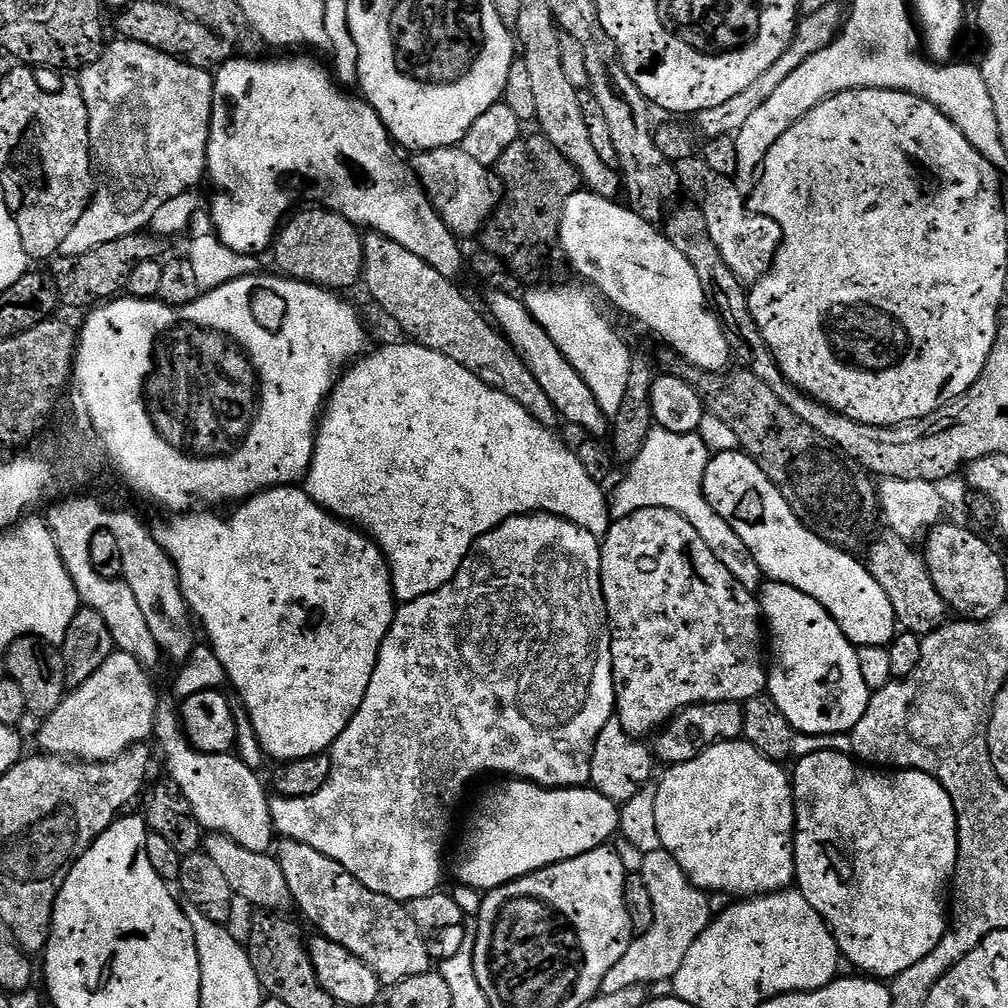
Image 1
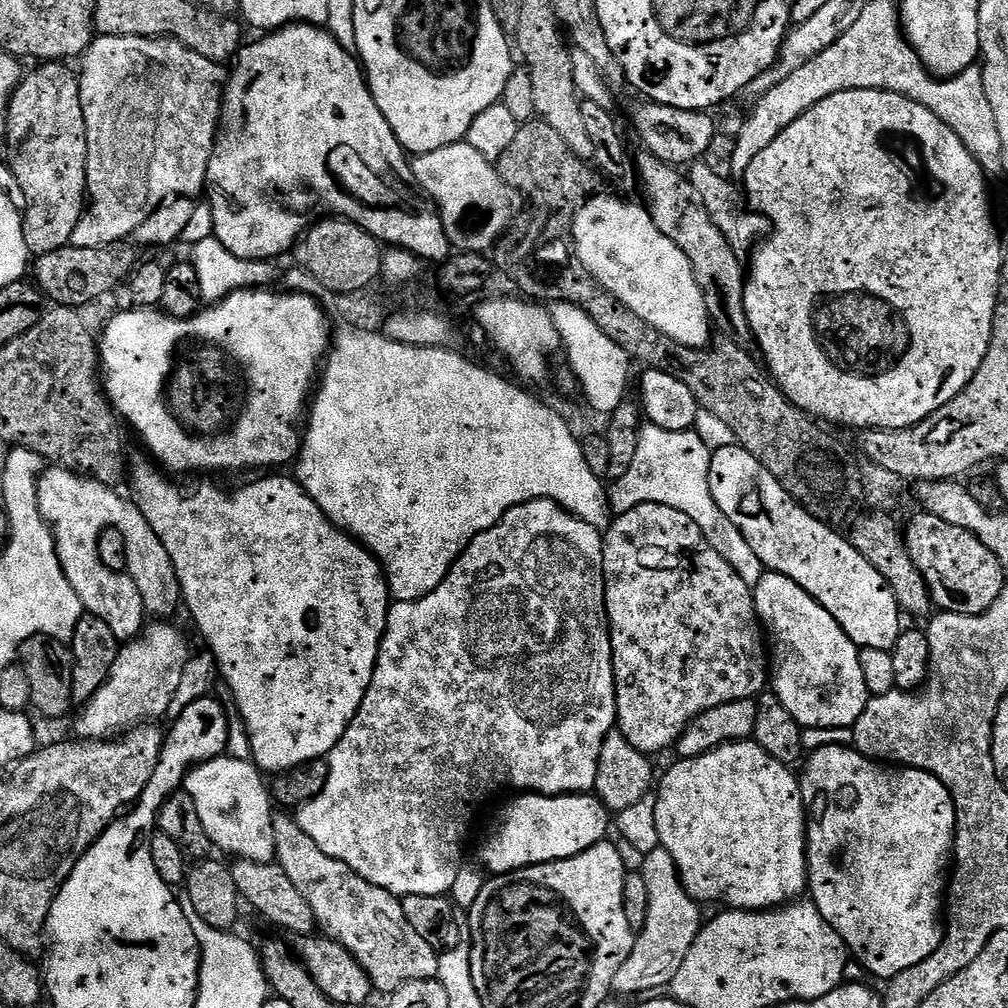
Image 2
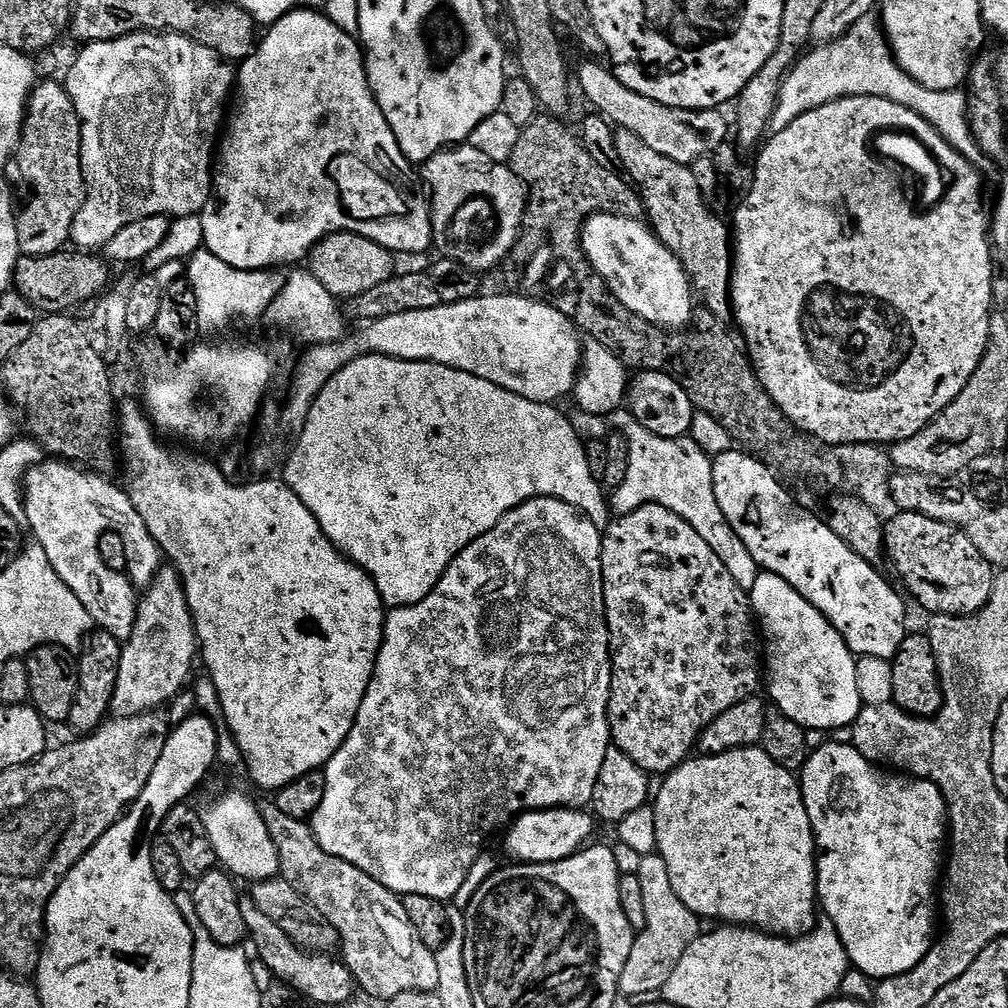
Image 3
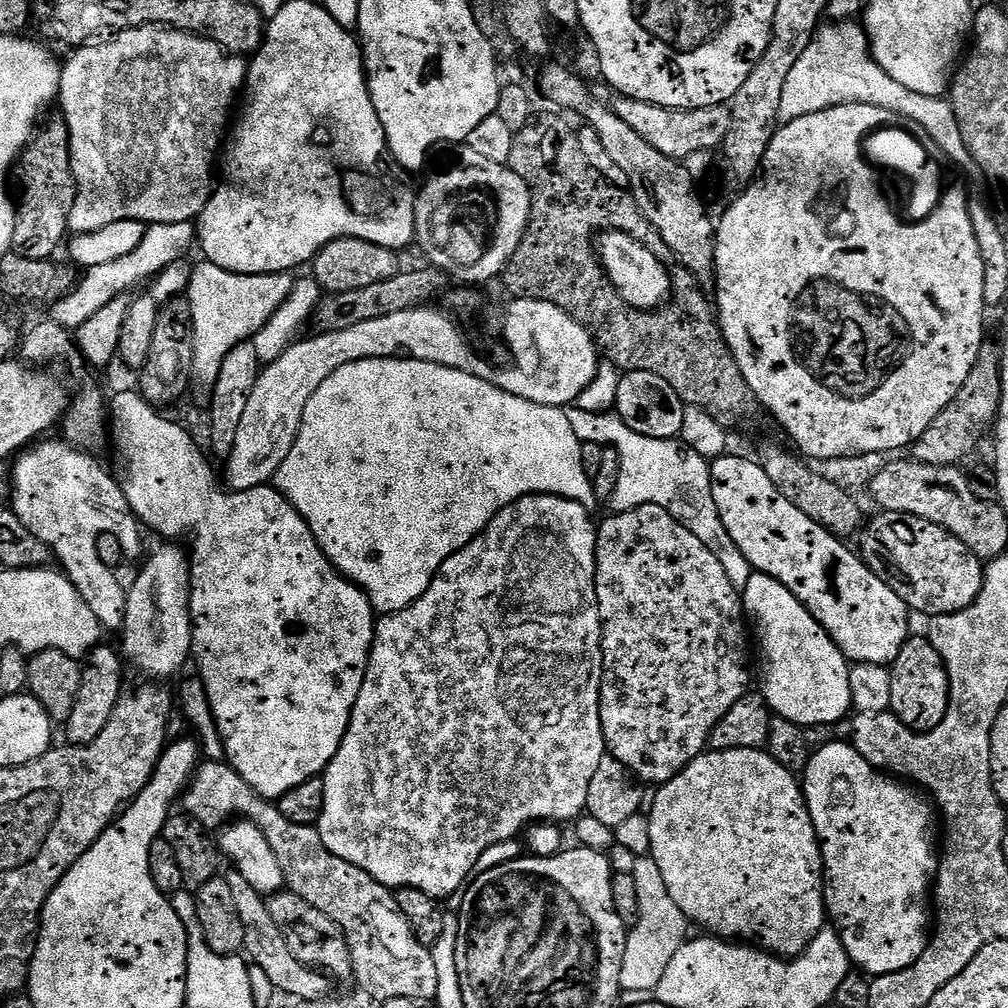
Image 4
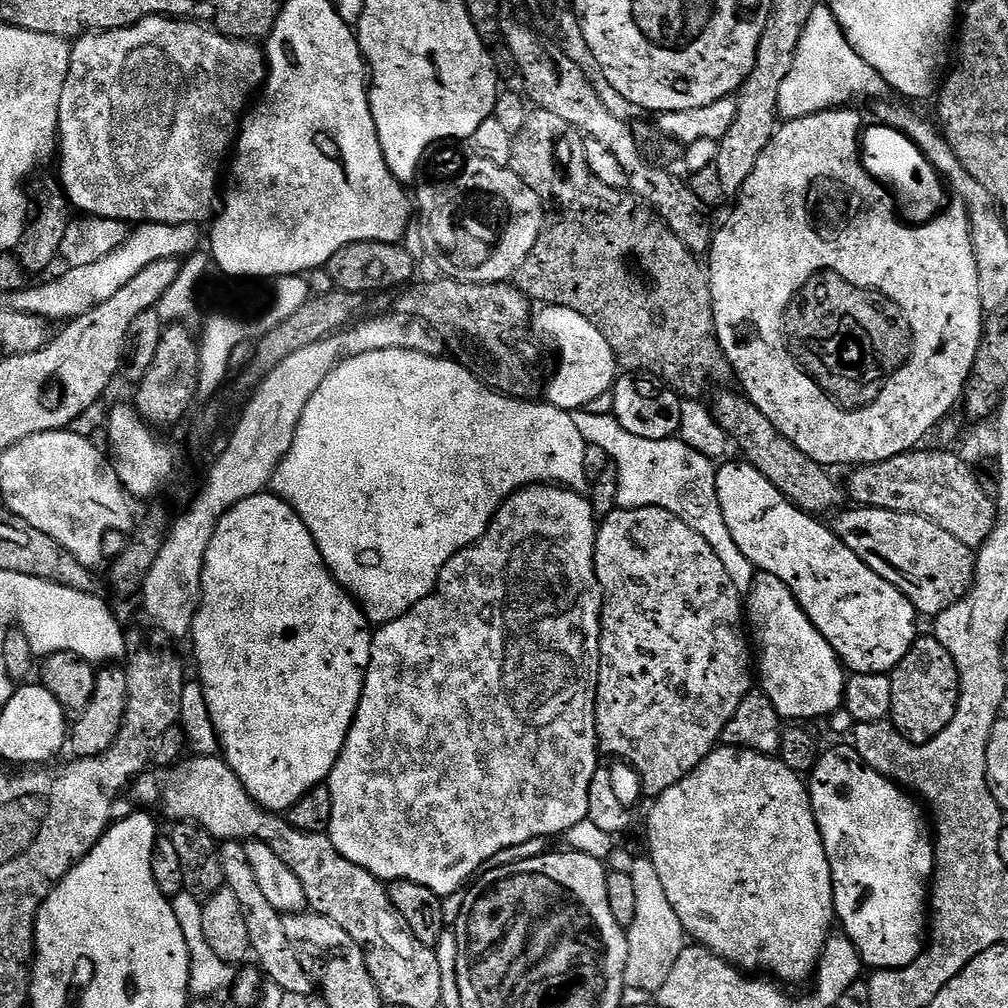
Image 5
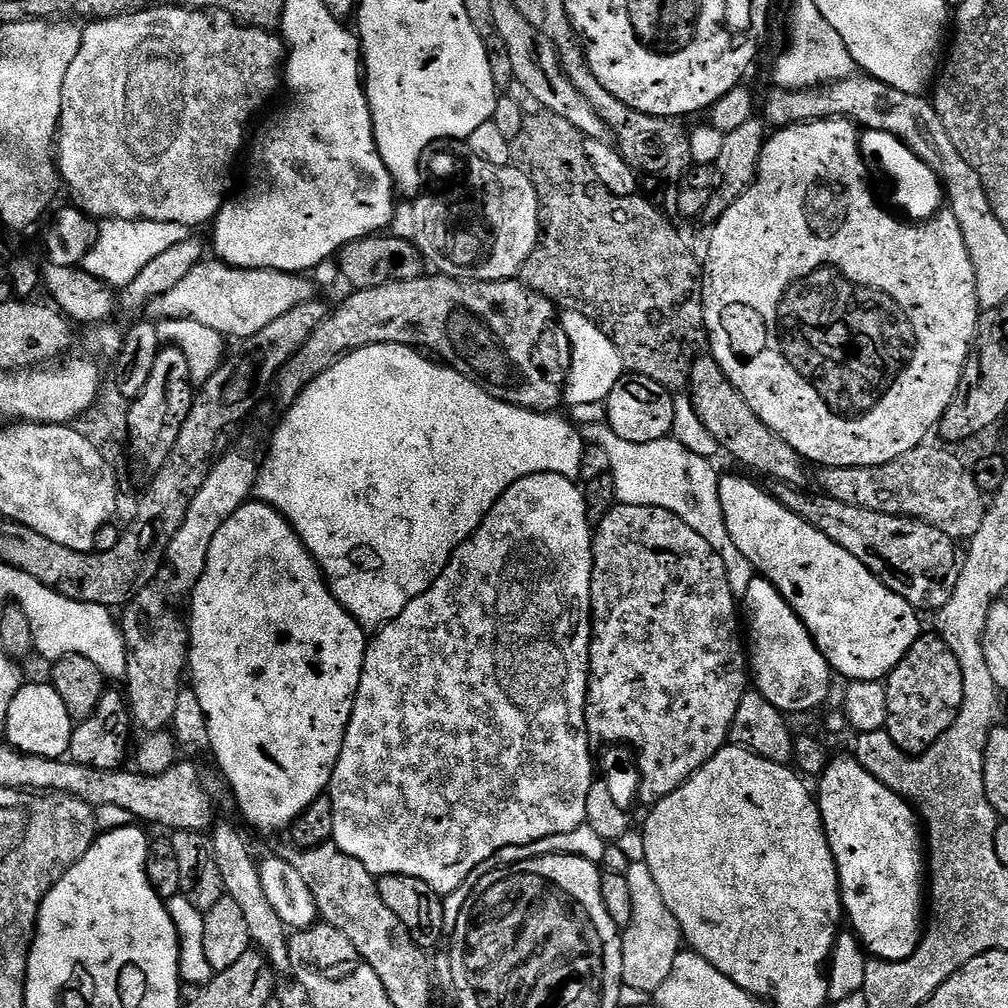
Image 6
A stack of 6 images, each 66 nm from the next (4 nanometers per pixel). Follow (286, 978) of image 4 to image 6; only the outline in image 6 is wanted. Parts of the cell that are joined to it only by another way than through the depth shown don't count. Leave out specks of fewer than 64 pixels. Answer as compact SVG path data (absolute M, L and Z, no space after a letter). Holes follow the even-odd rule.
M217 823L211 829L210 835L214 842L214 858L218 858L218 870L222 870L222 882L227 896L238 902L242 914L246 917L246 926L250 929L253 945L263 952L269 964L277 973L287 973L290 969L290 954L288 953L288 937L283 920L266 898L266 890L262 890L260 865L257 857L252 857L244 836L232 824Z

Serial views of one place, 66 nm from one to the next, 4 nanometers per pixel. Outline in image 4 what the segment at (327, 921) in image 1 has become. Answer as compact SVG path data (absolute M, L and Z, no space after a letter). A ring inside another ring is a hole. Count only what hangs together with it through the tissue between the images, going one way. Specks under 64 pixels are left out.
M209 760L197 767L190 787L183 793L182 804L209 830L223 829L233 818L251 820L260 827L262 834L266 834L266 842L270 842L270 850L274 850L274 858L278 858L278 866L282 866L287 887L310 902L314 910L322 910L344 931L352 951L354 980L361 989L382 1001L394 998L435 1001L438 975L431 947L416 938L410 922L400 912L395 895L385 884L379 884L366 870L346 862L346 858L338 858L338 854L326 850L319 827L290 822L279 803L254 791L250 782L224 760Z

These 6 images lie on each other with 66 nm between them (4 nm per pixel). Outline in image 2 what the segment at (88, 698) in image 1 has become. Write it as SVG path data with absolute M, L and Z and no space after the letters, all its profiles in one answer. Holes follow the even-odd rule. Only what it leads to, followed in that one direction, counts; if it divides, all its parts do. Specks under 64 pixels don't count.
M149 623L139 638L121 647L104 685L79 709L76 732L80 736L77 737L84 740L110 740L127 732L129 728L155 721L155 716L160 718L165 715L181 681L190 651L183 634L164 624L167 623Z

